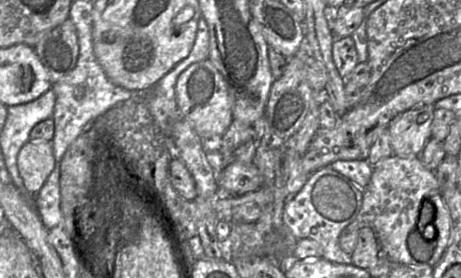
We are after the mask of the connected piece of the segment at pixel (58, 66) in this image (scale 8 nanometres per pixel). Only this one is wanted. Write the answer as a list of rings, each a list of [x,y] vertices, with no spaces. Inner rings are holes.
[[[68,18],[42,34],[33,48],[52,83],[69,74],[79,57],[78,34],[72,20]]]

